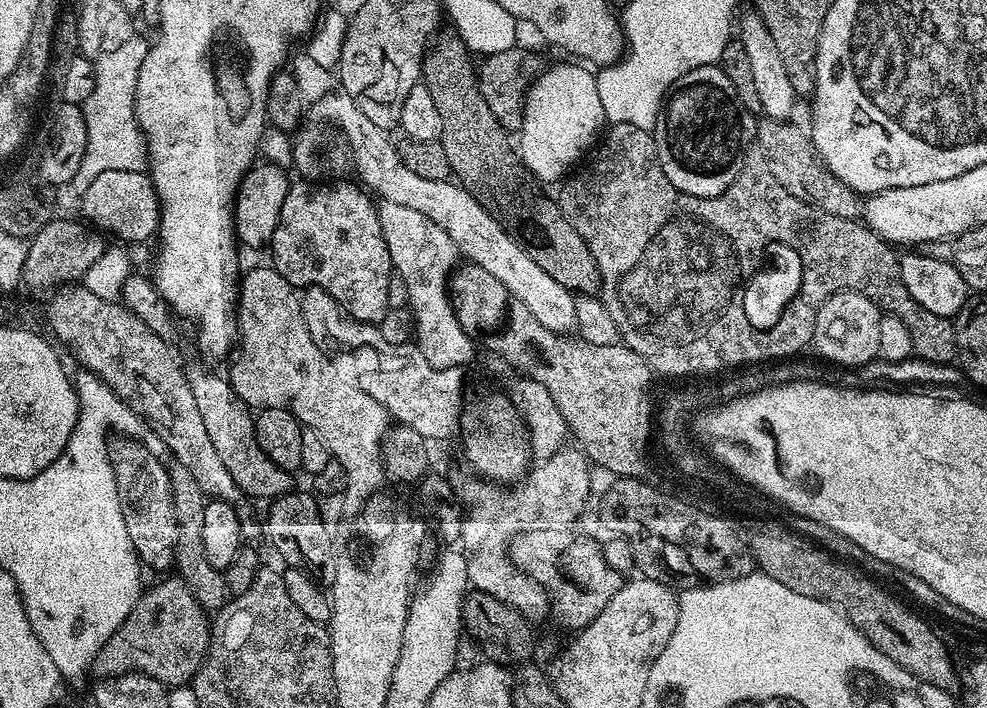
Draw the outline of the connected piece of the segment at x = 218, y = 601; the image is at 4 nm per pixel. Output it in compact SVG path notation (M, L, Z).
M172 462L167 465L167 472L172 482L174 514L177 518L179 544L176 547L175 571L179 579L186 582L186 586L194 594L194 598L209 613L215 614L225 608L230 599L230 593L224 581L223 571L210 566L206 554L202 550L202 510L206 503L204 491L194 482L194 474L186 466Z

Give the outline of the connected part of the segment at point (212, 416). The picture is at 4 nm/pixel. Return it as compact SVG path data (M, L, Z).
M196 362L190 365L187 363L184 373L190 392L194 395L194 402L201 413L202 422L205 423L205 429L213 439L213 445L221 456L221 461L225 463L226 470L230 472L234 482L238 483L240 491L251 499L266 498L265 500L276 499L291 491L294 486L291 478L293 475L266 457L258 445L253 409L244 399L238 397L232 384L221 375L219 377L216 374L208 374L207 370Z

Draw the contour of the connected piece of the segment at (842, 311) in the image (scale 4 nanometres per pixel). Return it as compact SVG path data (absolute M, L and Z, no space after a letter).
M839 292L826 302L818 310L814 318L814 330L812 331L811 347L816 348L821 361L832 366L846 368L859 368L862 364L868 364L880 355L878 350L878 322L881 318L880 307L870 298L866 298L857 292Z

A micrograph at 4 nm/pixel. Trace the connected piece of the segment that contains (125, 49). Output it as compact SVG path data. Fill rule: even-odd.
M133 34L122 46L95 61L94 90L82 105L86 118L86 140L91 141L84 161L84 180L94 178L106 168L143 171L148 162L148 146L136 121L134 102L138 86L138 70L146 62L150 44L140 34Z

